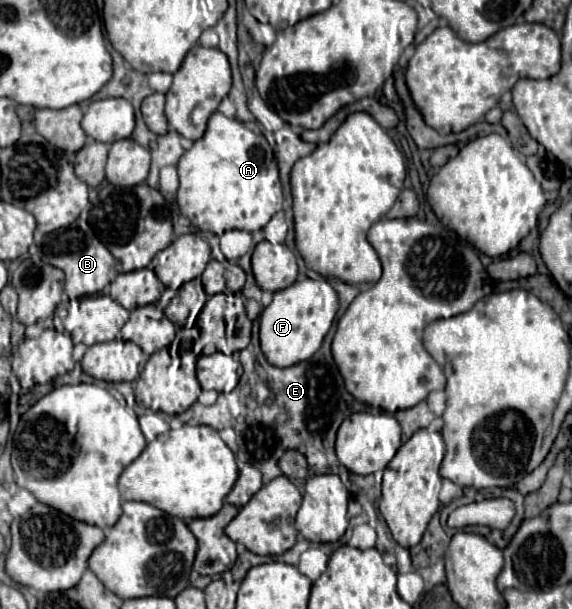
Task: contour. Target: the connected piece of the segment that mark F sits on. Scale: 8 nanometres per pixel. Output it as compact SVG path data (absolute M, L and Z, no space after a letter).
M306 278L280 292L274 292L274 300L260 316L260 346L266 360L278 368L308 360L322 346L322 340L336 318L336 312L338 296L326 280Z

